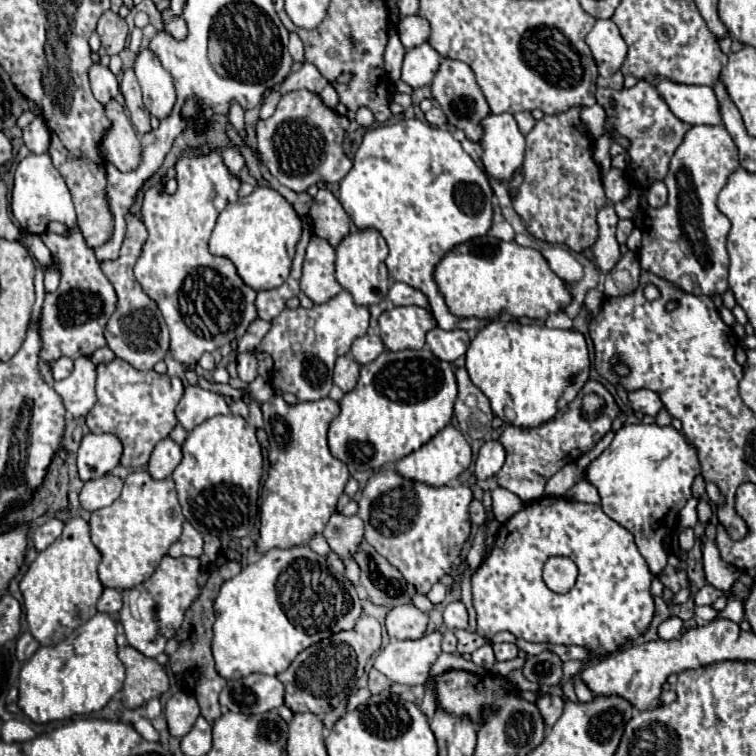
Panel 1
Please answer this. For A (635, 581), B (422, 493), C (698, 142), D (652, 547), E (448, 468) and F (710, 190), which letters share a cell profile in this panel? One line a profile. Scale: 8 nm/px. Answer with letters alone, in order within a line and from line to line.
A
B
C F
D
E

